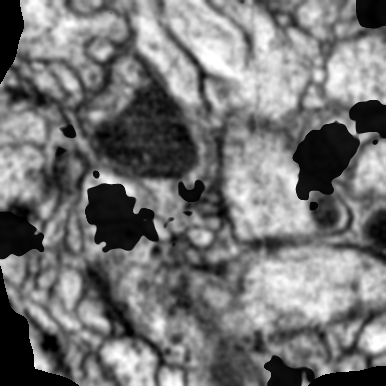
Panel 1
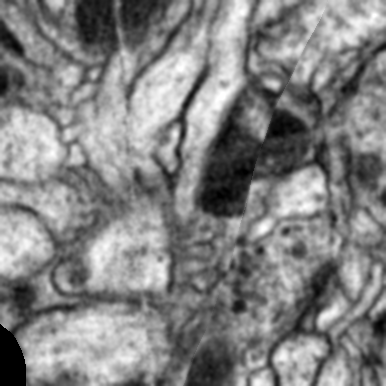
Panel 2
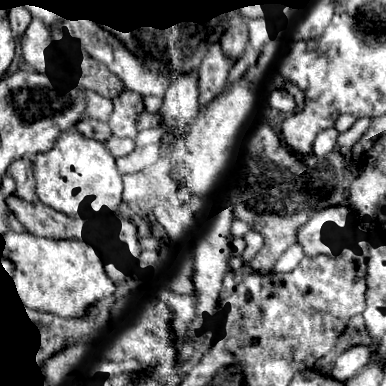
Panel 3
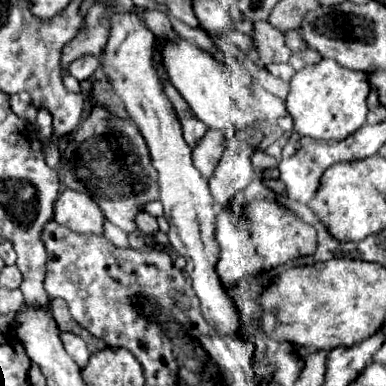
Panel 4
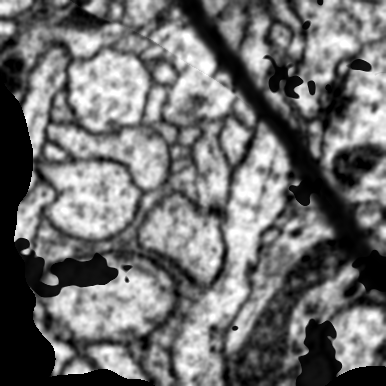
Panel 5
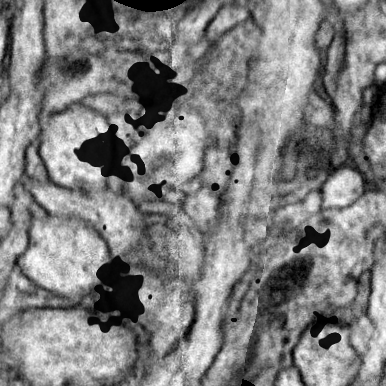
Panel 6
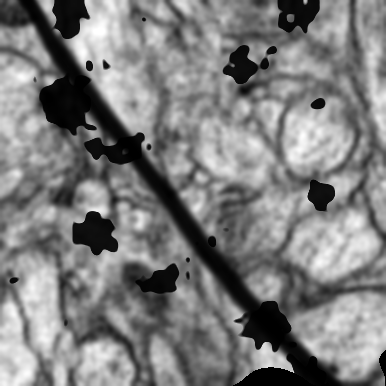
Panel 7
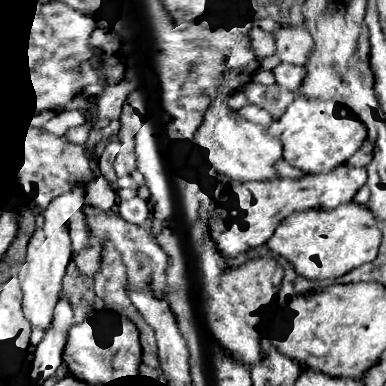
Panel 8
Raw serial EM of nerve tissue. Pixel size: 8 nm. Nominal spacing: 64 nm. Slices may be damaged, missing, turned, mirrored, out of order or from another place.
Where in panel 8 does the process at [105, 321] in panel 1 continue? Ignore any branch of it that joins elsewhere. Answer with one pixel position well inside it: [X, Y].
[48, 352]

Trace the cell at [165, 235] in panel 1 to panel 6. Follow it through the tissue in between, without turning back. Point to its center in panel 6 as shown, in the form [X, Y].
[313, 203]

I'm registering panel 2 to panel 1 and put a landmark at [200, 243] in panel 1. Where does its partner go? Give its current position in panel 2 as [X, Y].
[204, 285]

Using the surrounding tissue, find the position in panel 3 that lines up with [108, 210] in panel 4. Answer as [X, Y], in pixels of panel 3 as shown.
[298, 227]

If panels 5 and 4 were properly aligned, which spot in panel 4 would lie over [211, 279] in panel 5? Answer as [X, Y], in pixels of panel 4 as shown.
[239, 297]

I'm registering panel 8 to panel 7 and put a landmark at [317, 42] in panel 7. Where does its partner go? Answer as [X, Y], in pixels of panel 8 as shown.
[328, 34]

